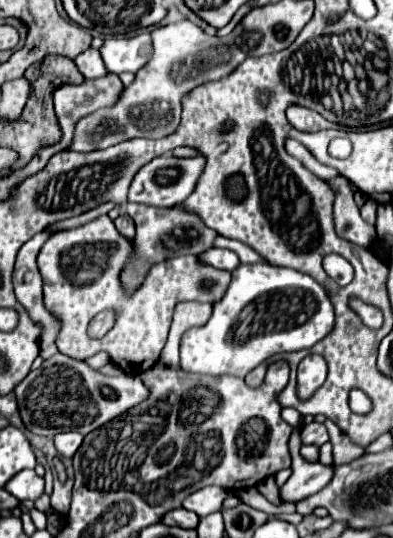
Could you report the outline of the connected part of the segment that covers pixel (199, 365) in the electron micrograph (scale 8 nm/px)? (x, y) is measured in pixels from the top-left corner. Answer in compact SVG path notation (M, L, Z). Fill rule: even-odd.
M270 263L240 265L232 283L204 327L184 333L180 365L196 375L246 377L254 367L276 353L310 349L334 327L334 307L326 291L310 277L288 267Z

